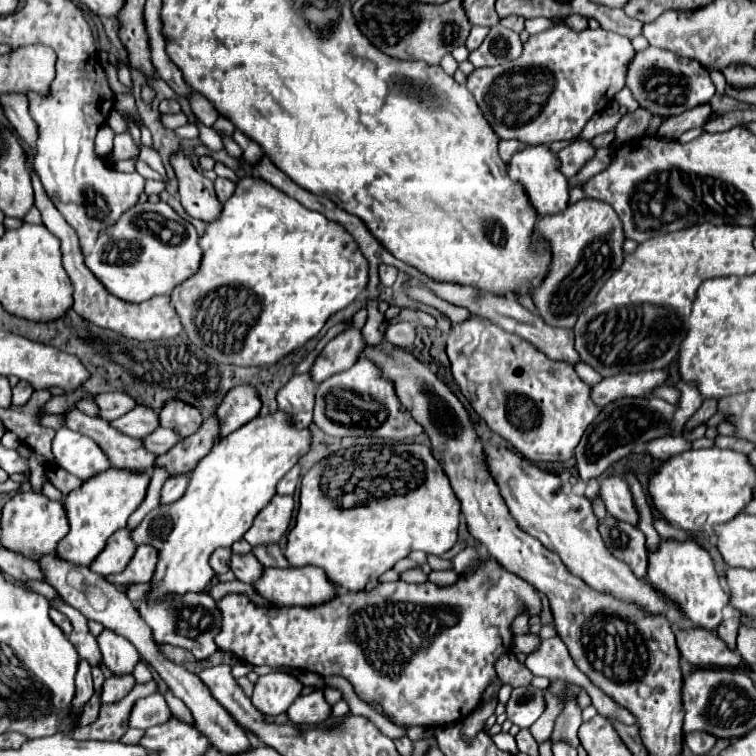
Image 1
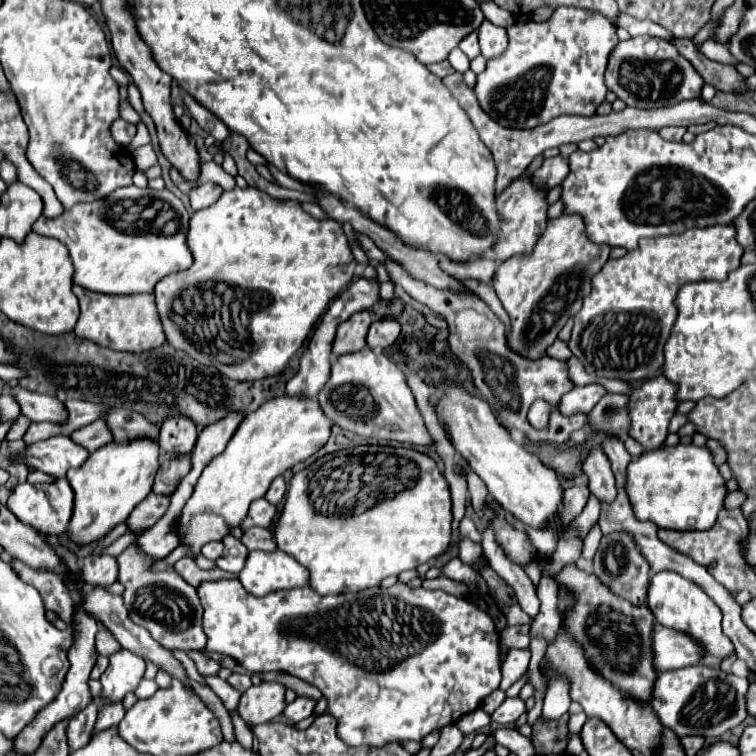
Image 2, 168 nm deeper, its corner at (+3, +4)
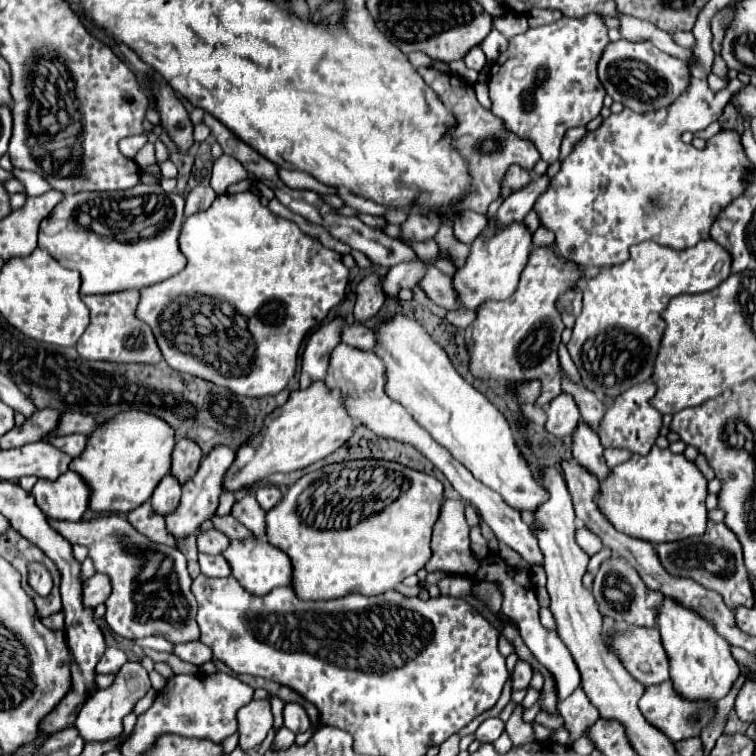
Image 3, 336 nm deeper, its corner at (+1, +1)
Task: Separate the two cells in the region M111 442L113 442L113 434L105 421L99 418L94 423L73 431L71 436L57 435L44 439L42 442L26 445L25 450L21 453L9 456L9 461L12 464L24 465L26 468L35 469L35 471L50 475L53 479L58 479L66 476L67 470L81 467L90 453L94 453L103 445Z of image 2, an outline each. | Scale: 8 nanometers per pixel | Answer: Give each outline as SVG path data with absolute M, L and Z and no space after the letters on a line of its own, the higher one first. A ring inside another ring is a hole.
M99 418L94 423L73 431L71 439L79 446L86 448L86 451L90 454L103 447L103 445L113 442L113 434L105 421Z
M57 435L26 445L21 453L9 456L9 461L58 479L66 476L67 470L81 467L87 457L86 448L75 443L71 436Z

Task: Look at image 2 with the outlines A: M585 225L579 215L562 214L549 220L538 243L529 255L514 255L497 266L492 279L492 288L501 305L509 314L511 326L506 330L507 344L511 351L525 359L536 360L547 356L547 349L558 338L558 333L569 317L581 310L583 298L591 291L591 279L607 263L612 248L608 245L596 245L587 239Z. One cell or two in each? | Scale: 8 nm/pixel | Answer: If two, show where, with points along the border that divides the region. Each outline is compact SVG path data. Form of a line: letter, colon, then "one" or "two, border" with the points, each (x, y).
A: one

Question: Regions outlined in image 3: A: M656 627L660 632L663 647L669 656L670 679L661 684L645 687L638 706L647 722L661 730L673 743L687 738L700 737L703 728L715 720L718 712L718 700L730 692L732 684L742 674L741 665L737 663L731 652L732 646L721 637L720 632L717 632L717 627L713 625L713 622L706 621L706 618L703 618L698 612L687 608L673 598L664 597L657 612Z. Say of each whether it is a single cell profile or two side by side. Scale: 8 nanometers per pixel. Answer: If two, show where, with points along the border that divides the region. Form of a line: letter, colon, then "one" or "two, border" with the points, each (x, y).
A: two, border (670, 678), (673, 687), (683, 697), (689, 699), (711, 698), (717, 701)

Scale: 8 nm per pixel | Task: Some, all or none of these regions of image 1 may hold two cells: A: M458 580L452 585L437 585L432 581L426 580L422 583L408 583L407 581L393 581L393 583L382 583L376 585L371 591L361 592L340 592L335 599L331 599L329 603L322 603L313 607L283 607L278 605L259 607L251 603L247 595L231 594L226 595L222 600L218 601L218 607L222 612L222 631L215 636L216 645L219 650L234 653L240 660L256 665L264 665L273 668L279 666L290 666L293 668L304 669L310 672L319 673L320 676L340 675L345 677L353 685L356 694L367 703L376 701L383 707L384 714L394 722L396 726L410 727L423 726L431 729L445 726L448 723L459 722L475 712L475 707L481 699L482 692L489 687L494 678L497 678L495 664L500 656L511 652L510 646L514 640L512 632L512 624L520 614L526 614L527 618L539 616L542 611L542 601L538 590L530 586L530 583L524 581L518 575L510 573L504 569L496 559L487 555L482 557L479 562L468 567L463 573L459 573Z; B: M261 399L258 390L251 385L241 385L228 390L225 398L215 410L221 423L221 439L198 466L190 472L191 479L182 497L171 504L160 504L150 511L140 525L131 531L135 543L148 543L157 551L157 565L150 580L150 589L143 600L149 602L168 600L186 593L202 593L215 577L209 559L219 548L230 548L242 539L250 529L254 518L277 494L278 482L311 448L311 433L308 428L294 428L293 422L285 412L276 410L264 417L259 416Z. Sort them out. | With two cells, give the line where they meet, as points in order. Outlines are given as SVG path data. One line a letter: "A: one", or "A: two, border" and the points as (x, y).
A: one
B: two, border (258, 416), (256, 415), (244, 425), (239, 426), (221, 438)

